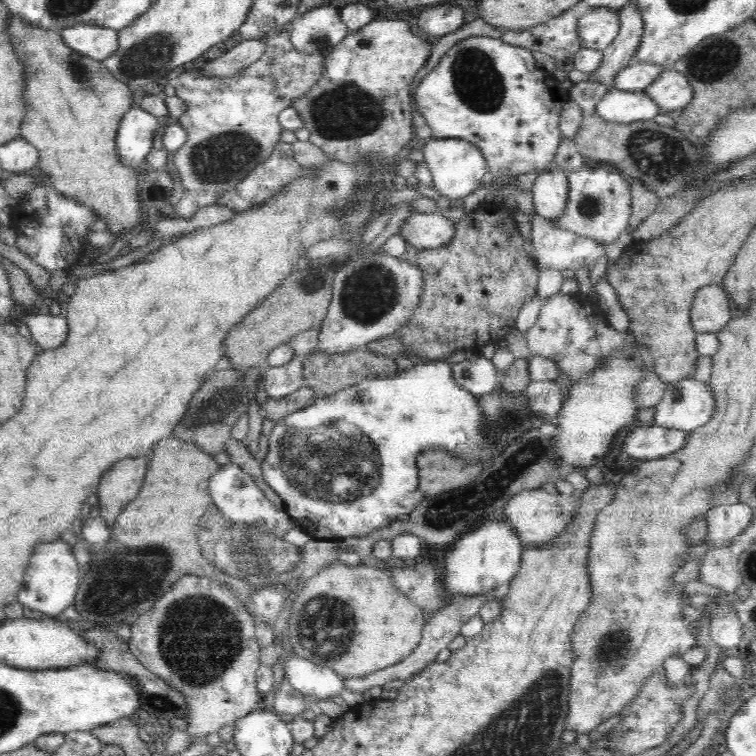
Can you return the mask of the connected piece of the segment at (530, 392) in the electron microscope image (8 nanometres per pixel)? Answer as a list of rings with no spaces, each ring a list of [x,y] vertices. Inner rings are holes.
[[[556,379],[531,381],[525,391],[531,416],[554,423],[562,406],[562,388]]]

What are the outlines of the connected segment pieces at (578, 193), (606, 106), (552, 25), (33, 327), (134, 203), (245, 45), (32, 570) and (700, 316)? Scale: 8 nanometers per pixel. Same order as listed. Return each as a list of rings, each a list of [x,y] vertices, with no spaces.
[[[586,163],[567,172],[569,180],[566,210],[554,222],[555,226],[574,231],[578,235],[596,239],[604,245],[613,243],[628,227],[632,210],[630,181],[618,170],[606,164]]]
[[[610,90],[598,102],[594,115],[598,115],[608,122],[630,124],[634,121],[653,119],[660,114],[658,103],[646,95],[646,91]]]
[[[570,9],[531,28],[508,30],[501,40],[532,52],[547,54],[556,61],[557,69],[568,73],[575,70],[574,58],[582,47],[578,37],[578,18]]]
[[[63,314],[28,315],[24,320],[32,337],[43,349],[54,349],[64,344],[68,336],[68,323]]]
[[[13,13],[9,24],[14,52],[22,60],[26,74],[28,110],[22,120],[20,136],[24,136],[26,141],[38,149],[38,168],[49,176],[56,192],[97,214],[97,218],[106,222],[112,233],[143,224],[146,212],[138,199],[143,171],[139,167],[132,169],[124,165],[115,146],[122,117],[135,104],[130,87],[118,81],[102,61],[85,57],[66,45],[60,31],[28,25]]]
[[[261,39],[242,40],[234,48],[224,52],[220,58],[204,62],[204,66],[200,66],[198,73],[202,76],[234,76],[260,60],[265,48],[266,45]]]
[[[44,542],[34,548],[34,554],[29,558],[24,575],[24,586],[17,592],[18,602],[30,610],[40,610],[44,614],[60,614],[68,606],[72,606],[81,581],[78,562],[73,554],[73,548],[66,542]]]
[[[711,284],[697,290],[690,310],[691,326],[697,333],[718,332],[732,316],[733,302],[722,284]]]

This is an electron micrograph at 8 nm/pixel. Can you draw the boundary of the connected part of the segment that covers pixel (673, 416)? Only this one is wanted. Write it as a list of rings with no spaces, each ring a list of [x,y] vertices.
[[[684,378],[668,385],[655,406],[654,424],[685,431],[705,425],[714,414],[715,398],[708,383]]]

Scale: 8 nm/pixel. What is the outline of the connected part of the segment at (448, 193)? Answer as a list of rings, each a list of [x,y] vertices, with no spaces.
[[[433,138],[419,147],[423,151],[423,160],[429,166],[433,178],[433,188],[438,190],[446,201],[463,198],[481,187],[482,176],[487,172],[487,164],[477,146],[454,138]]]

